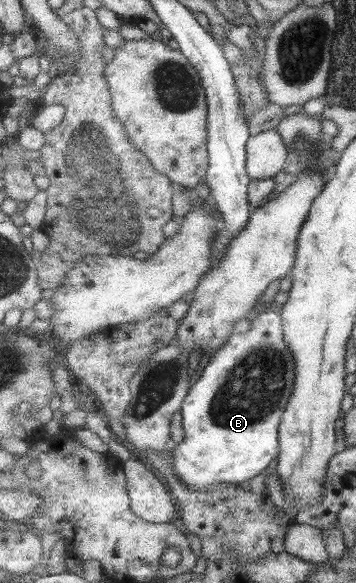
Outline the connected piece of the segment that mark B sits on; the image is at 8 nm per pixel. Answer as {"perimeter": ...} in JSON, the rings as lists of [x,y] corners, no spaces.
{"perimeter":[[[272,305],[262,312],[260,312],[254,320],[252,320],[252,329],[247,334],[234,333],[228,341],[228,344],[221,348],[208,362],[204,368],[203,373],[196,383],[190,388],[186,395],[181,411],[183,414],[183,426],[185,430],[184,440],[177,445],[172,445],[173,449],[173,469],[180,477],[180,481],[184,483],[187,488],[194,492],[208,490],[218,483],[238,486],[240,484],[246,485],[249,480],[256,478],[258,474],[262,474],[272,464],[274,458],[278,458],[281,453],[281,446],[279,443],[279,426],[283,414],[286,412],[286,407],[292,393],[295,389],[297,370],[296,361],[289,347],[285,343],[286,336],[284,335],[284,324],[282,323],[282,308]]]}

